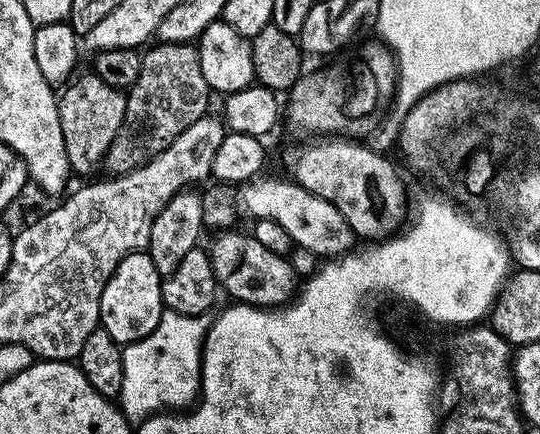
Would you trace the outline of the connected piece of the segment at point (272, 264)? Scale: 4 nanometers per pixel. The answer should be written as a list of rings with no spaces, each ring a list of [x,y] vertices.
[[[220,231],[210,244],[212,266],[217,284],[232,296],[231,300],[246,305],[279,307],[297,296],[296,269],[289,258],[264,247],[251,232]]]

